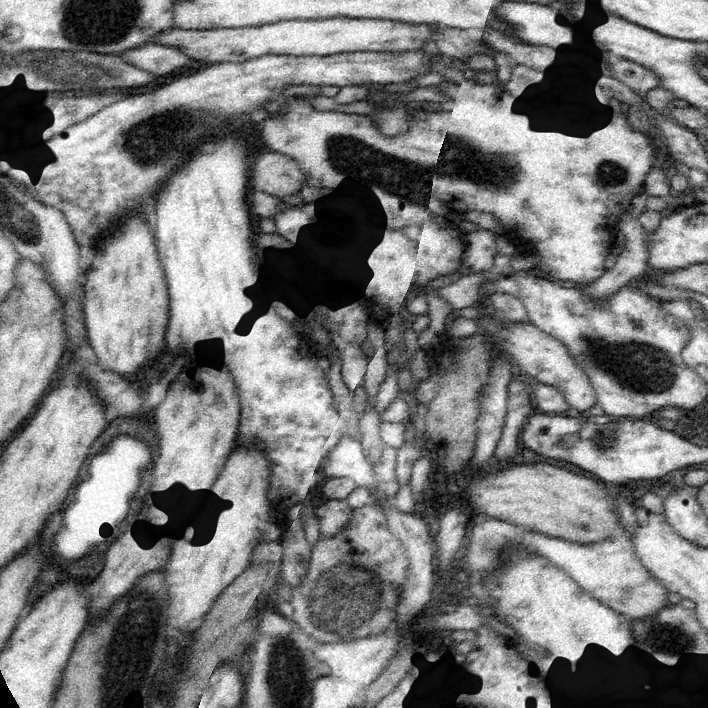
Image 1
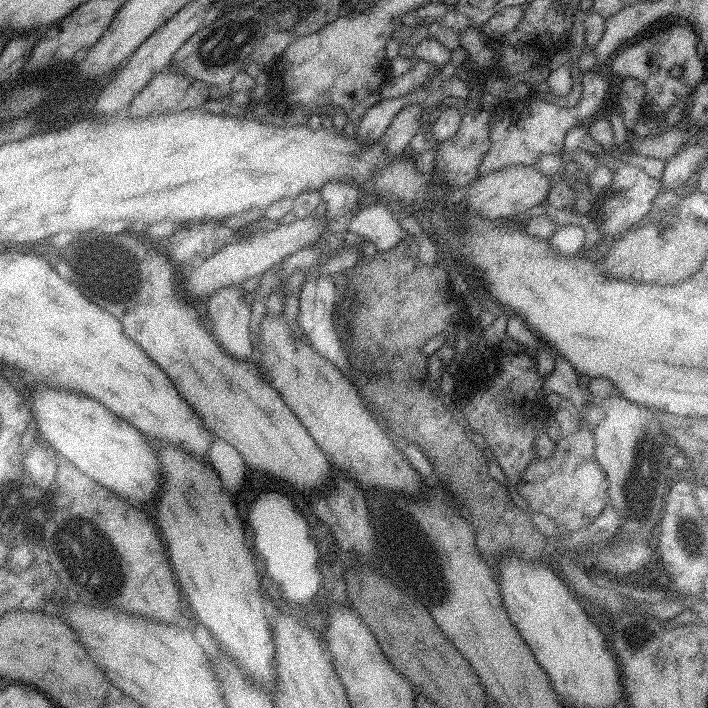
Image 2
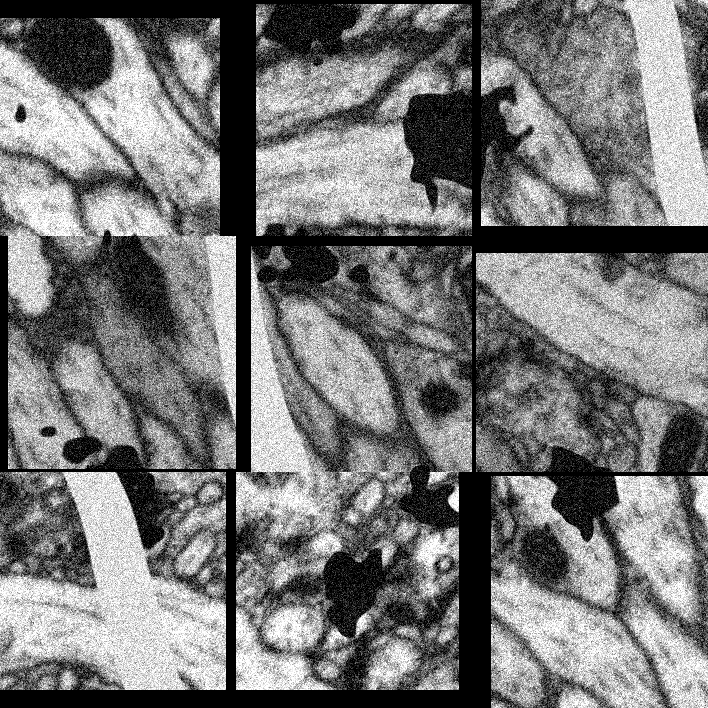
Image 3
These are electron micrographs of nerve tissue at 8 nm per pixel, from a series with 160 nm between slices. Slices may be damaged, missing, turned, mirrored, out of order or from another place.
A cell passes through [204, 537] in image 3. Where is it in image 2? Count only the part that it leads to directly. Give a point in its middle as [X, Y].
[397, 139]

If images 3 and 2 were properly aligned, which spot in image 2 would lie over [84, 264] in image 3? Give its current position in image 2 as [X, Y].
[328, 500]

